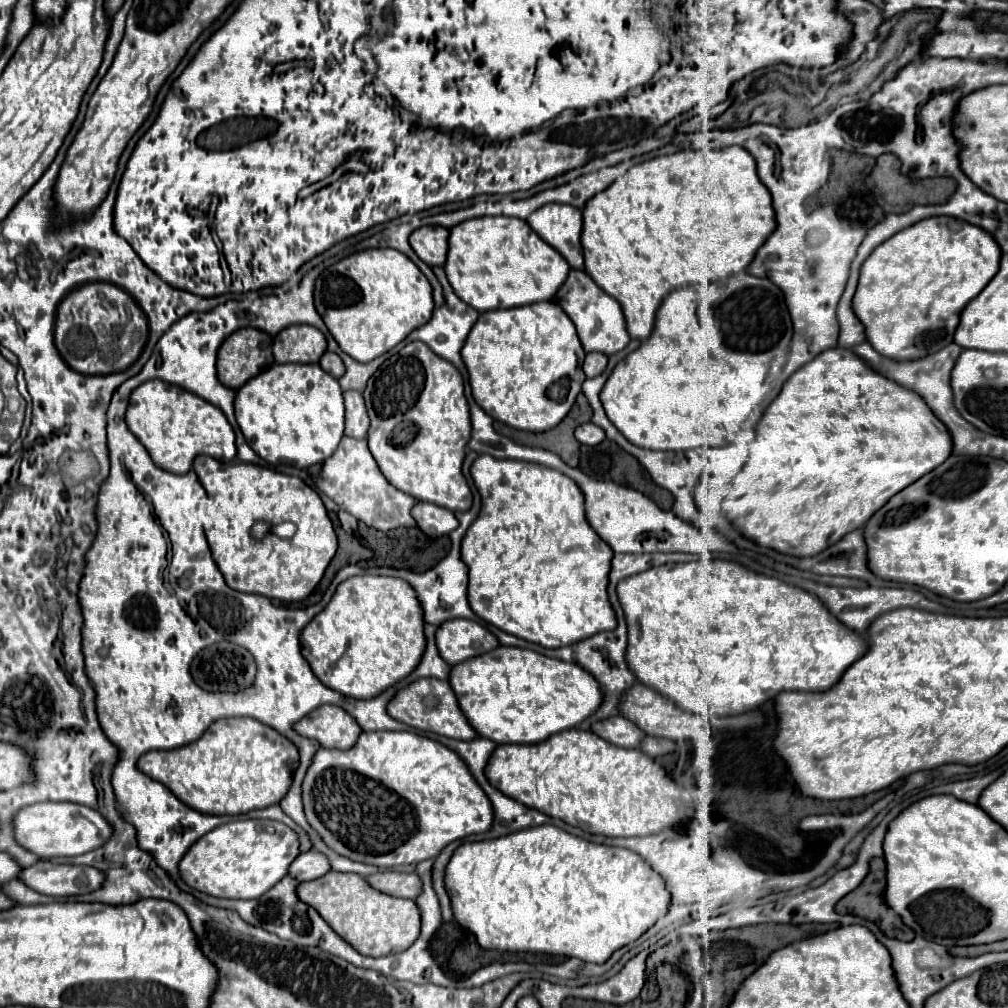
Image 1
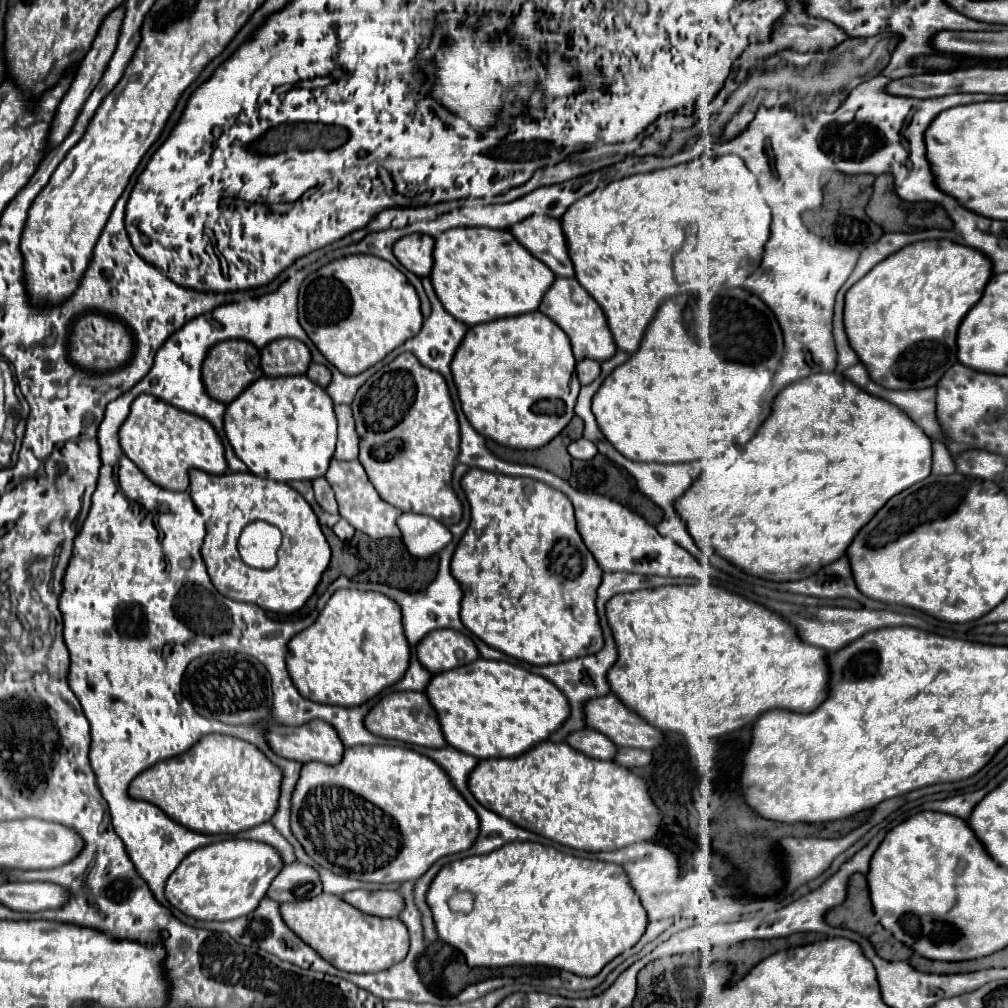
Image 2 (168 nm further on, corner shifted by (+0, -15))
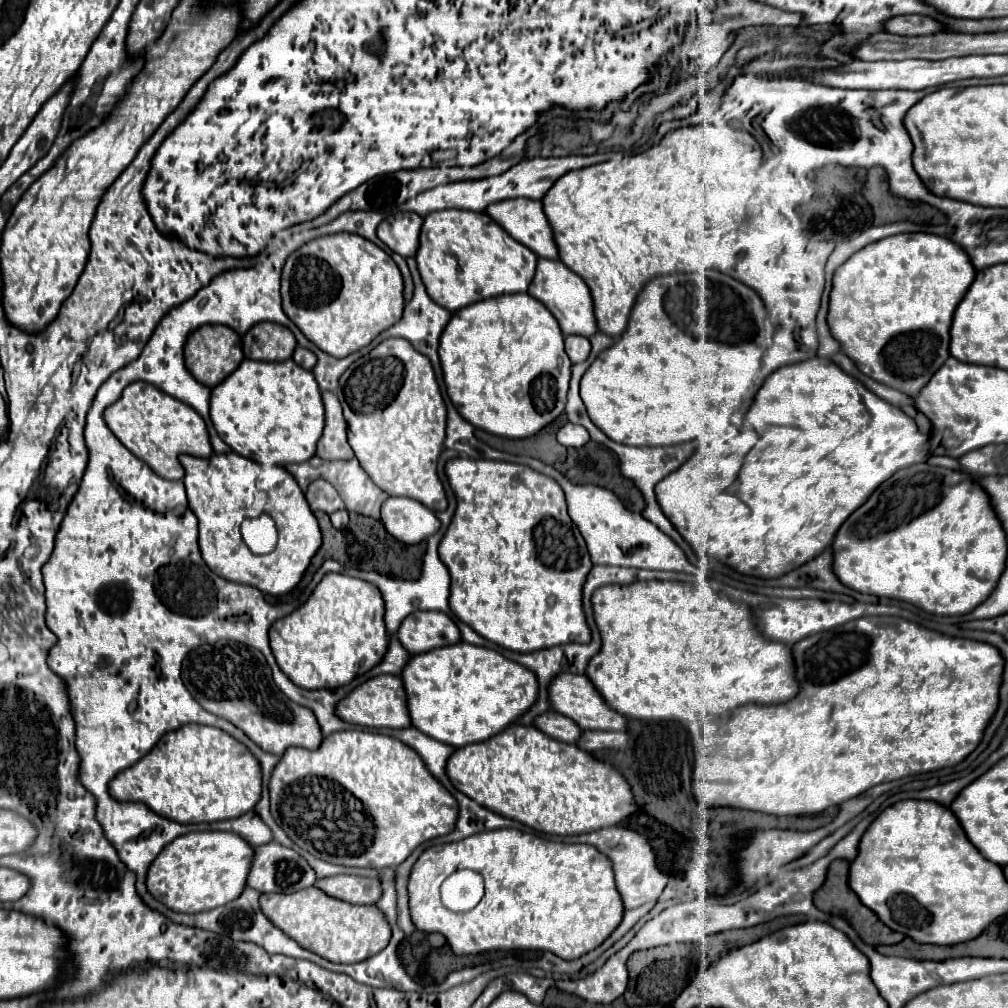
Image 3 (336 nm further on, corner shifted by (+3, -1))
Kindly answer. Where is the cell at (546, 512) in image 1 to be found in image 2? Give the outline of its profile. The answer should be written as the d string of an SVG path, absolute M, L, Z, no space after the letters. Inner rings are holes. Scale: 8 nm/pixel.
M469 470L461 486L471 504L471 524L457 544L451 560L451 574L463 588L461 622L465 628L491 648L535 666L599 652L605 640L595 600L603 570L593 560L593 554L575 528L571 500L545 482L493 474L487 470Z

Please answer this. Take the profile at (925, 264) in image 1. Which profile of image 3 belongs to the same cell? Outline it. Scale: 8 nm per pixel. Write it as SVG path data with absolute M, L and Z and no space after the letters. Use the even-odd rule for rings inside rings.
M922 232L882 238L858 250L834 272L826 318L830 334L862 374L916 398L918 390L924 388L932 374L936 374L936 370L940 370L950 358L948 344L952 314L974 282L974 276L976 270L968 262L968 256L964 256L958 246L952 246L948 238Z

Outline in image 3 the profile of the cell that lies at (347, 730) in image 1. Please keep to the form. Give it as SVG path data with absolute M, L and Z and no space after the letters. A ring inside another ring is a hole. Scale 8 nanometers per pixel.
M230 640L202 644L184 660L182 680L204 710L232 722L268 754L280 756L288 746L312 750L320 746L322 734L316 716L312 710L294 704L278 690L264 656L256 648Z

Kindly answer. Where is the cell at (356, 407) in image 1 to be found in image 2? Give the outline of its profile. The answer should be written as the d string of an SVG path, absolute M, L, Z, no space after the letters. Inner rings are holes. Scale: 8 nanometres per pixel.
M335 406L335 414L339 420L339 442L335 450L335 458L339 460L355 460L359 456L359 436L355 430L353 412L349 406Z

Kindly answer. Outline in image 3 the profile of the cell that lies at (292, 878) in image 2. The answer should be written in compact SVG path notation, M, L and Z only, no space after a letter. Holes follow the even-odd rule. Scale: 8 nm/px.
M268 842L262 846L254 846L254 858L250 864L250 872L246 878L246 886L258 890L258 892L280 892L280 894L290 894L304 890L316 882L314 870L308 866L308 862L294 852L292 848L286 848L278 842Z

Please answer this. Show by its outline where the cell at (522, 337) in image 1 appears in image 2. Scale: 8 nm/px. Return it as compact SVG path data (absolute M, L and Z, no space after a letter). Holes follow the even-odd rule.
M529 312L529 314L521 314L521 316L513 316L513 318L501 318L501 320L493 320L493 322L487 322L487 324L471 326L469 332L467 332L467 338L463 338L463 344L459 346L459 352L455 354L455 360L451 362L451 370L453 370L453 380L457 384L457 390L459 390L461 408L465 412L467 420L471 422L471 426L479 434L483 434L485 438L491 438L497 444L507 446L507 448L535 450L535 448L541 448L541 446L549 444L571 422L571 418L575 416L573 408L575 408L575 402L577 402L577 396L579 396L579 392L571 392L571 380L575 378L575 364L577 364L577 360L573 356L573 350L571 350L567 334L551 318L543 316L541 312Z

